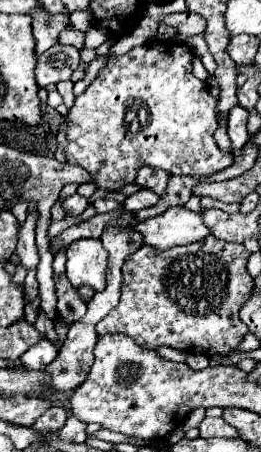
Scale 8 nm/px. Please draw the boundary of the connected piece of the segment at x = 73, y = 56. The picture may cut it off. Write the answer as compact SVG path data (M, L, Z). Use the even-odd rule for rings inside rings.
M55 45L47 49L39 59L35 67L35 77L39 87L57 85L59 81L65 81L71 77L71 73L79 65L79 49L73 45Z

